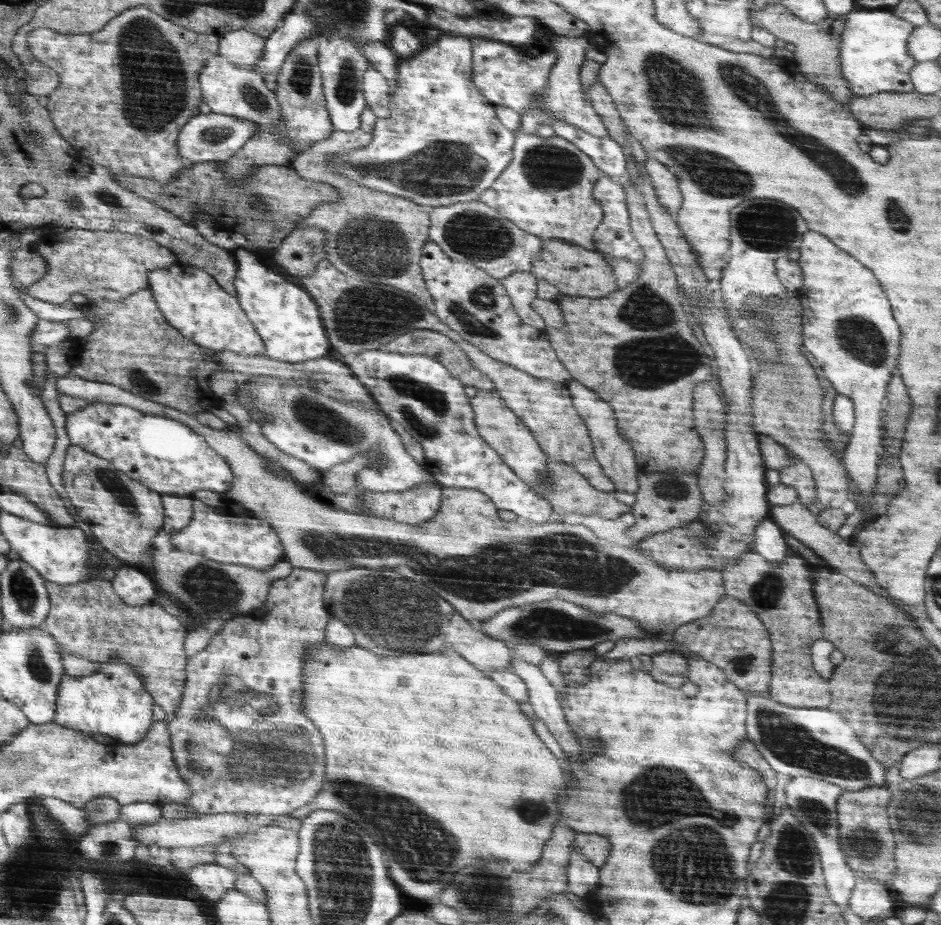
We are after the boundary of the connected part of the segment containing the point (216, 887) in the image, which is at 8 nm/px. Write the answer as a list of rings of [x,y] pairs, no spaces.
[[[215,862],[212,864],[197,864],[187,874],[192,884],[196,885],[198,892],[209,901],[217,901],[234,889],[236,873],[229,868],[220,866]]]

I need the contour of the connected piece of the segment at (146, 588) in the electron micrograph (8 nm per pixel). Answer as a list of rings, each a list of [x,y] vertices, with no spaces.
[[[124,565],[119,568],[111,580],[113,591],[128,606],[144,606],[154,602],[154,583],[148,574],[132,566]]]

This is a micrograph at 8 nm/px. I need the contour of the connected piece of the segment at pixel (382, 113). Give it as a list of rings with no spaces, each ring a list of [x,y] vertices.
[[[371,66],[364,71],[363,94],[367,101],[367,108],[373,110],[376,118],[388,118],[389,109],[389,85],[384,76],[376,71],[376,66]]]

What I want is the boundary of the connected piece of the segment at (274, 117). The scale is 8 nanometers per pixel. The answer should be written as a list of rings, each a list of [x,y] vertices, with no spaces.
[[[218,54],[207,59],[198,78],[204,102],[210,106],[212,113],[251,120],[255,124],[256,135],[269,130],[281,132],[285,128],[281,121],[283,114],[276,94],[267,89],[265,80],[262,80],[262,76],[258,75],[254,68],[230,62]]]

